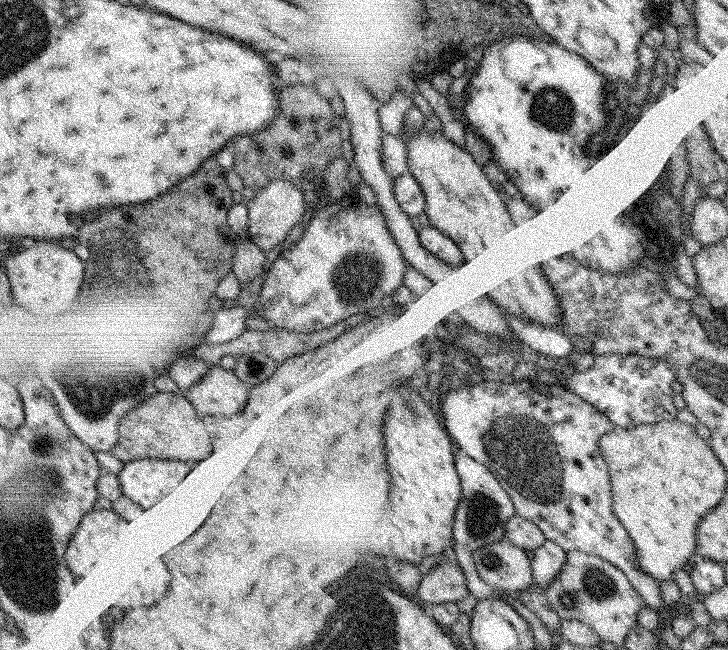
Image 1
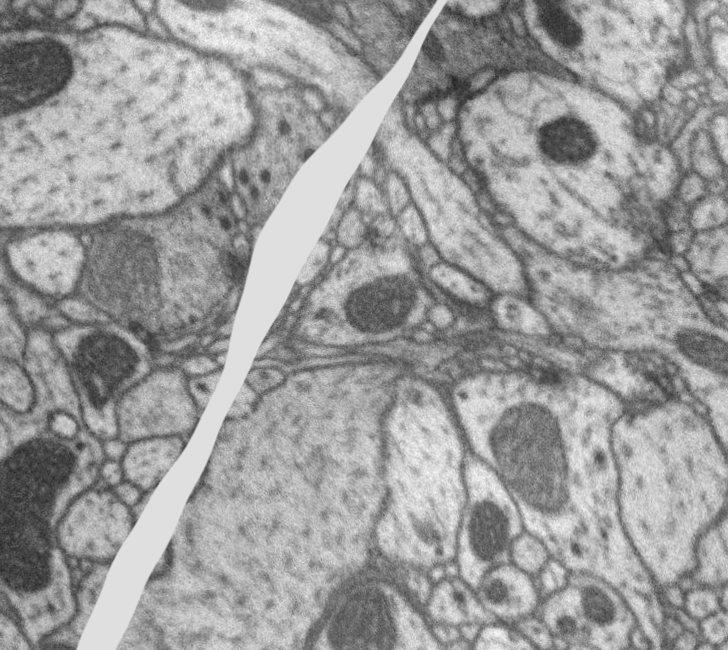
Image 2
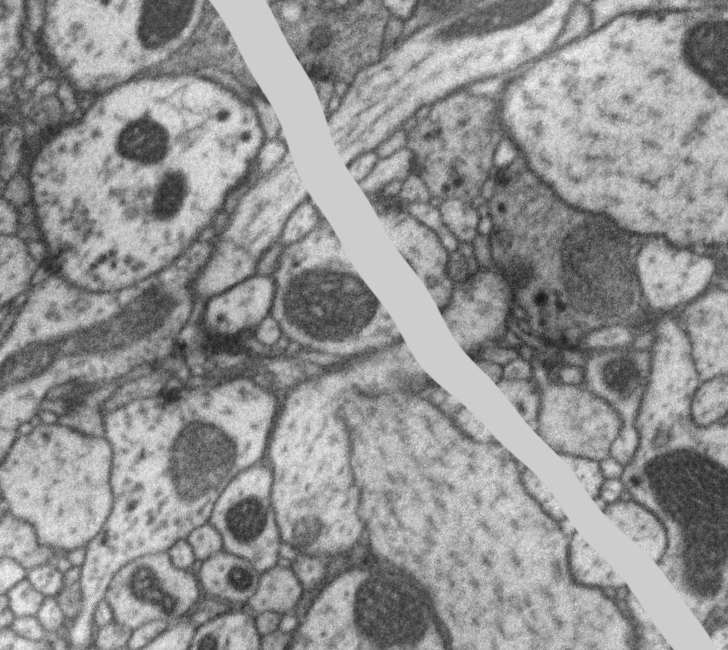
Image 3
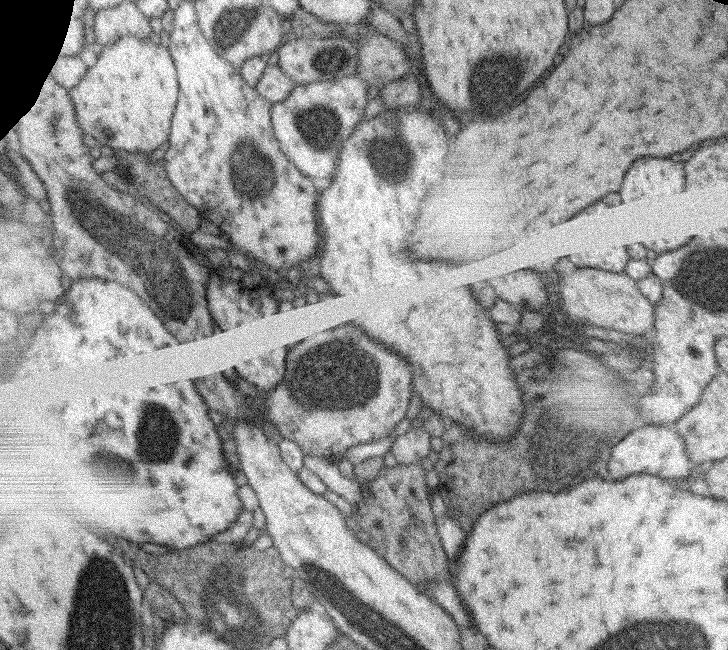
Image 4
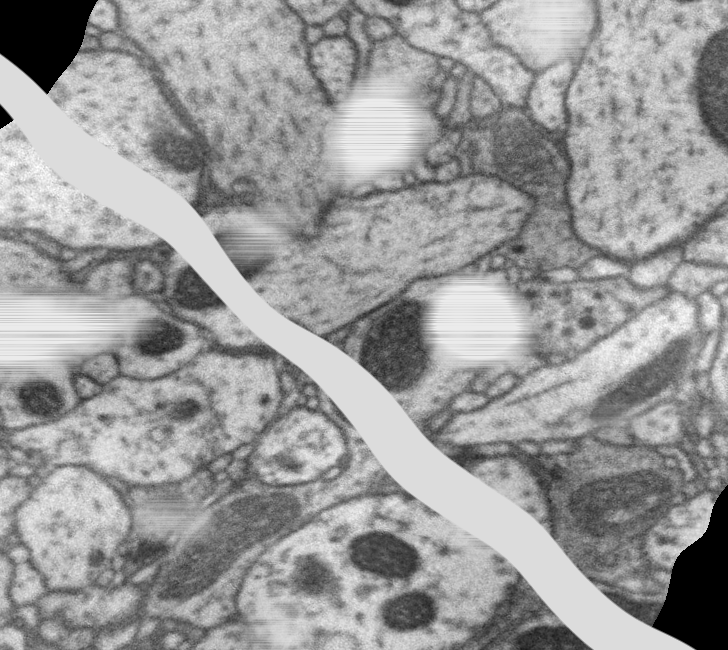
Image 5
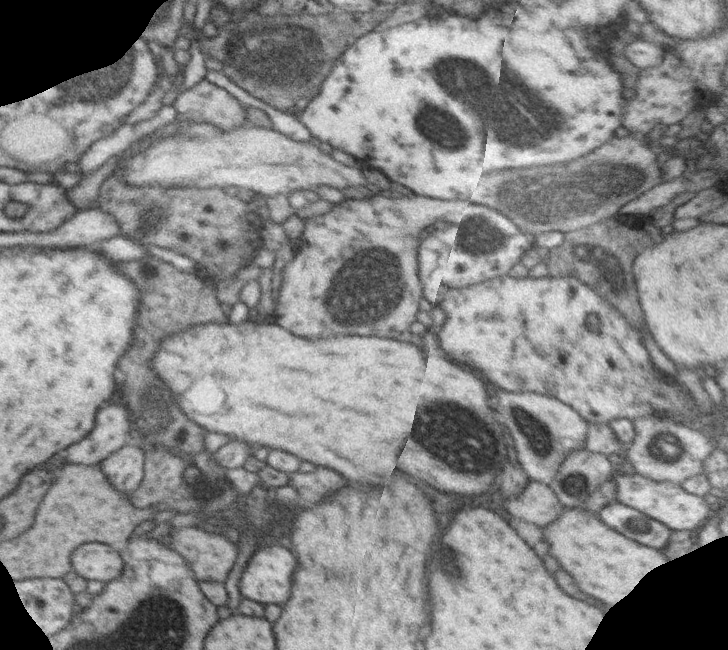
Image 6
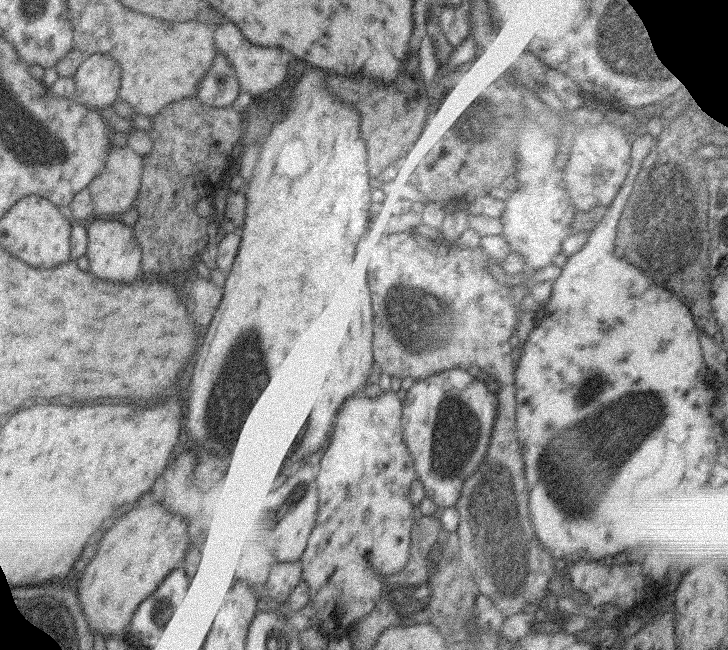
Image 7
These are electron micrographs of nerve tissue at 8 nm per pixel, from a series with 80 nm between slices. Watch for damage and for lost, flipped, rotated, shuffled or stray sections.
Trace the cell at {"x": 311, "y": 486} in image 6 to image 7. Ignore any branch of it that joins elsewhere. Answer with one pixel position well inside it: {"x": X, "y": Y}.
{"x": 203, "y": 302}

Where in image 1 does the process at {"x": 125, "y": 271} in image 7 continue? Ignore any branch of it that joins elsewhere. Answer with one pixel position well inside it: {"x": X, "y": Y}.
{"x": 149, "y": 482}

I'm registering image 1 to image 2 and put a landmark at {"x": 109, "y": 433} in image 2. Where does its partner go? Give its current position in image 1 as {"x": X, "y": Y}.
{"x": 104, "y": 452}

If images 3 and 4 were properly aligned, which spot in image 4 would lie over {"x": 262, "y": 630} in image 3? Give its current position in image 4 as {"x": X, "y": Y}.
{"x": 376, "y": 14}

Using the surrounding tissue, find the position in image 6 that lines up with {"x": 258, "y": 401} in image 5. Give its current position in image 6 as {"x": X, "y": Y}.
{"x": 477, "y": 308}

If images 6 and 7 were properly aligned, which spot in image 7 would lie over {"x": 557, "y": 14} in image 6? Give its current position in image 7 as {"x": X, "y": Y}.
{"x": 692, "y": 478}

